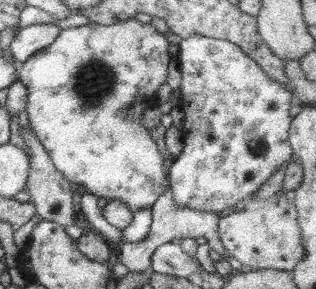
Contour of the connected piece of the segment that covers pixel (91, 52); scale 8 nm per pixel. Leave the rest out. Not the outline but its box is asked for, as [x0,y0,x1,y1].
[18,18,171,211]

